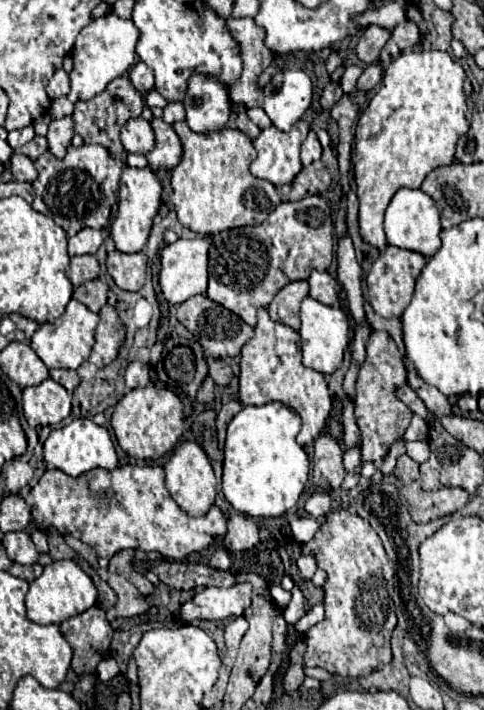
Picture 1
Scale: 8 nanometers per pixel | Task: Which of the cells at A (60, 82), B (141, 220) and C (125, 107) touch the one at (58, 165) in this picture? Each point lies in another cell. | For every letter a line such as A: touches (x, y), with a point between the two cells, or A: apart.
A: apart
B: touches (116, 194)
C: touches (105, 148)

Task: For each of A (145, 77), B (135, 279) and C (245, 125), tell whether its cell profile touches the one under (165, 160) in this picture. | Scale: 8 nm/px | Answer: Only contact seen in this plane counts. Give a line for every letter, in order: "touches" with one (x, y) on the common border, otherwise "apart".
A: apart
B: apart
C: apart

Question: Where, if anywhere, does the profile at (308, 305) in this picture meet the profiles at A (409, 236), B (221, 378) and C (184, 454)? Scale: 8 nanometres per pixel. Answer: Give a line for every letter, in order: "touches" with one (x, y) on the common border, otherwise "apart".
A: apart
B: apart
C: apart

